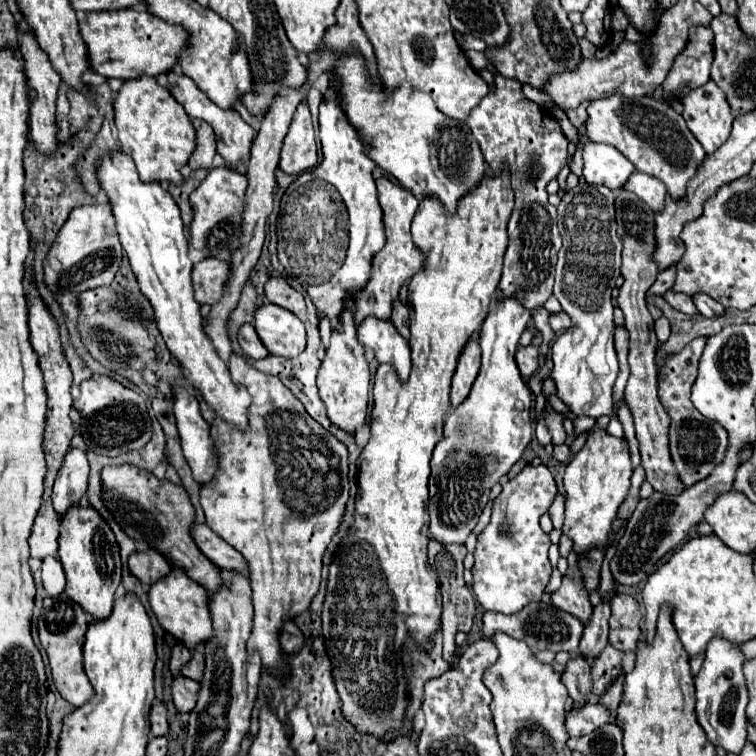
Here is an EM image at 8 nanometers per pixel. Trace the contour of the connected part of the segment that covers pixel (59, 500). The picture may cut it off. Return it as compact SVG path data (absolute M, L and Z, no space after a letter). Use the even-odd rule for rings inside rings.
M79 448L69 450L55 478L51 494L57 516L63 516L69 510L69 506L81 504L81 498L87 492L87 478L89 478L89 462L85 458L85 450Z

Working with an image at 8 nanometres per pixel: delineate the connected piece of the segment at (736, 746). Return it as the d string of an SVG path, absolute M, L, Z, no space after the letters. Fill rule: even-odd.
M713 638L709 642L707 652L705 652L705 662L695 676L695 690L697 690L697 720L701 728L705 730L707 738L711 744L725 748L727 752L739 754L743 744L745 744L745 706L747 706L747 686L745 686L745 674L743 674L743 664L749 658L741 652L739 644L725 642L723 638Z

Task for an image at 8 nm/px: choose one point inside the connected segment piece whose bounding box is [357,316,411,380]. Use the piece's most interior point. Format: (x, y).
(381, 335)

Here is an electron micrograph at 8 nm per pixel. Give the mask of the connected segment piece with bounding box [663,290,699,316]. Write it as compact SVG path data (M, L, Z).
M669 290L665 296L663 296L675 310L679 310L679 312L683 312L683 314L687 314L687 316L695 316L699 310L695 308L695 304L693 304L693 300L689 298L689 296L685 296L685 294L675 294L673 290Z

